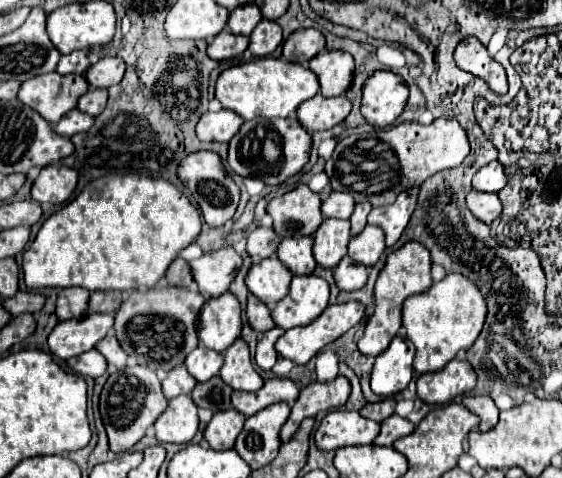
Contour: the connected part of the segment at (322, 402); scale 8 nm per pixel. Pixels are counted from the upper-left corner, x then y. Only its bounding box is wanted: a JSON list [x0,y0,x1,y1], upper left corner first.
[280,376,350,442]

